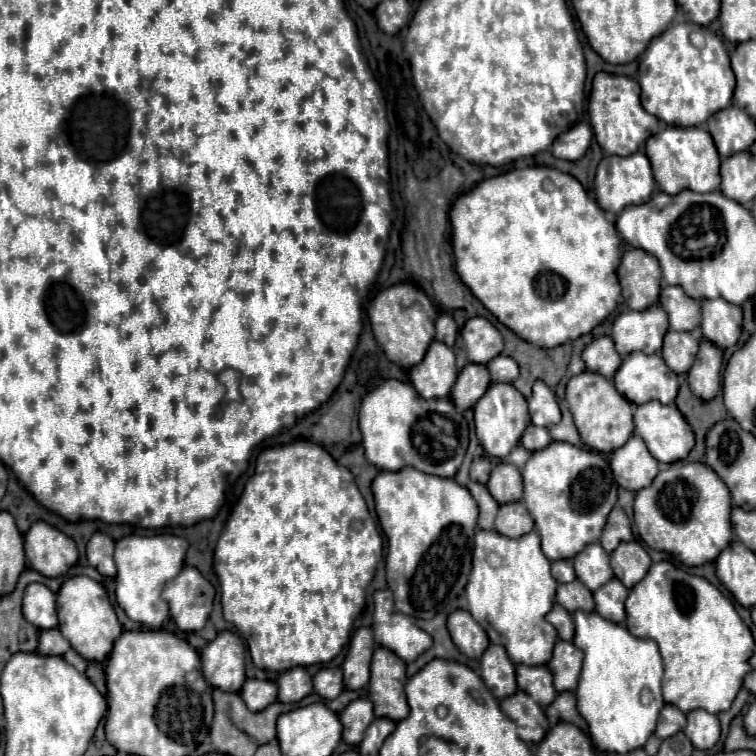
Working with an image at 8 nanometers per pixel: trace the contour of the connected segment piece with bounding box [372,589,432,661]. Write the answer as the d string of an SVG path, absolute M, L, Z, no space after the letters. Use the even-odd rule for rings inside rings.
M380 589L374 593L372 629L378 645L388 645L388 649L392 649L398 657L404 657L404 661L414 661L432 645L432 637L394 607L390 589Z

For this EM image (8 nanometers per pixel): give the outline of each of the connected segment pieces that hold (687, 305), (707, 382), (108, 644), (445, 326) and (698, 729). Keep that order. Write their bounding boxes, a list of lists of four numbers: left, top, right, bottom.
[[658,285,700,331],[688,339,722,401],[58,575,122,661],[436,313,458,347],[684,709,720,749]]

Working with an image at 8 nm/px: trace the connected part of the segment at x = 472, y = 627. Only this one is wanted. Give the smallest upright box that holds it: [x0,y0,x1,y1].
[448,609,490,659]

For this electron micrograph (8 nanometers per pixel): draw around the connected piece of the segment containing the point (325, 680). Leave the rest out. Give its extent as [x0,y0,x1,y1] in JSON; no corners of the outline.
[314,667,344,699]

